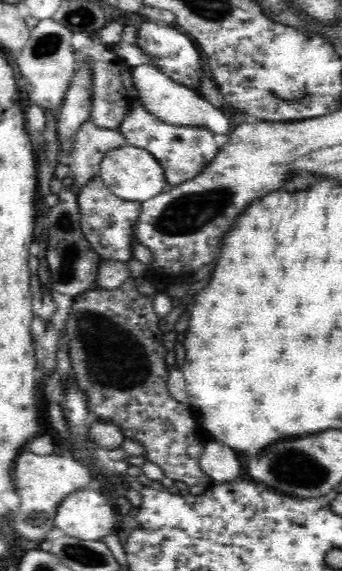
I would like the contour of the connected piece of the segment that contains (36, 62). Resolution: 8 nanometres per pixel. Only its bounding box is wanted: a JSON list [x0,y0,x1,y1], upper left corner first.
[16,18,78,109]

